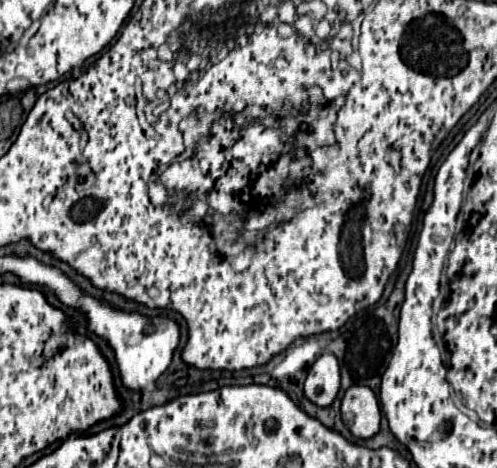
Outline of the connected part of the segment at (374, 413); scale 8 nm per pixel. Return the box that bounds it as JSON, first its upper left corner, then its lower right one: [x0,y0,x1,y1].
[341,385,381,439]

